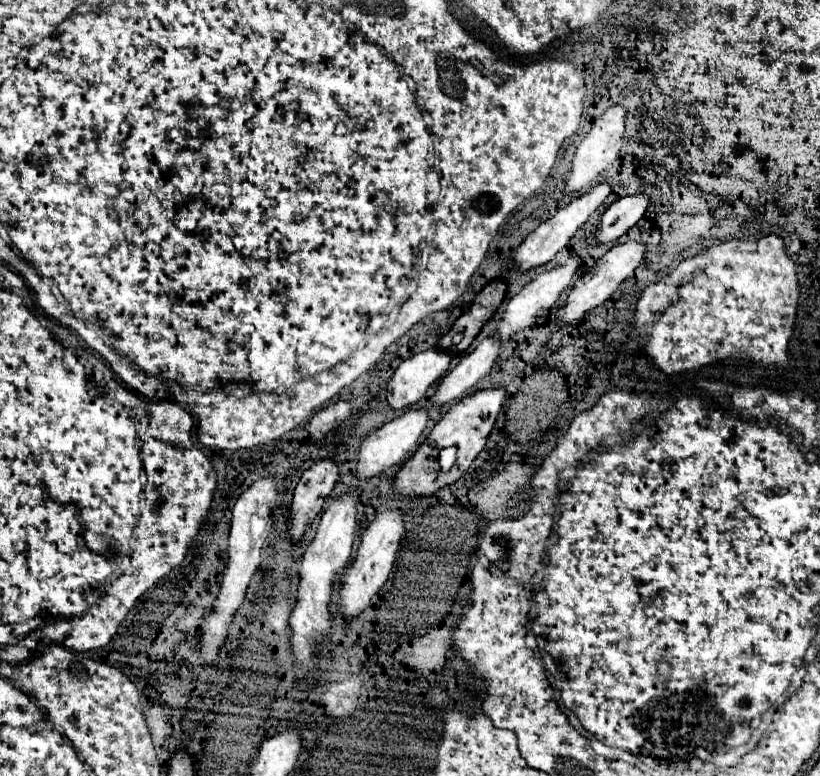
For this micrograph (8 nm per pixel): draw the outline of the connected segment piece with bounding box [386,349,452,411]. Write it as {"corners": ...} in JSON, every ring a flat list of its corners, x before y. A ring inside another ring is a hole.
{"corners":[[426,349,402,361,388,383,386,401,390,409,400,411,422,399,428,387,436,383,440,377,444,377,444,373,450,367,450,361,452,361,450,351,436,349]]}

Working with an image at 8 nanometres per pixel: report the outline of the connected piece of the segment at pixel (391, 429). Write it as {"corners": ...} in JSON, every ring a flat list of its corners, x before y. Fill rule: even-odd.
{"corners":[[412,409,412,411,406,411,402,417,396,417,390,423,382,425,374,433,370,433,366,439,362,439,358,449,358,465,356,465,358,481,372,479,384,469,392,465,400,465,404,461,404,455,416,447,416,441,426,429,426,423,428,423,428,409]]}

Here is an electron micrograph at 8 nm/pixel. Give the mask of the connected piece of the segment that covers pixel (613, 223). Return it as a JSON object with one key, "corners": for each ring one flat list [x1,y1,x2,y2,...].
{"corners":[[630,195,614,201,598,219,598,229,588,239,594,245,606,245,620,239,630,227,634,227,646,213,646,195]]}

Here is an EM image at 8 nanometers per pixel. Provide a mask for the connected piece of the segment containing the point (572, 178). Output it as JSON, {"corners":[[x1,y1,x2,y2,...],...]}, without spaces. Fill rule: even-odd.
{"corners":[[610,107,600,119,596,119,592,123,592,131,584,137,584,141,576,149,576,155,572,161,572,171,564,185,564,197,586,193,586,187,590,189,598,181,598,179,594,179,594,175,598,177,600,173,606,171,606,167,610,163,614,163,618,159,618,153,622,147,622,135,624,135,624,117,626,117,624,107]]}

